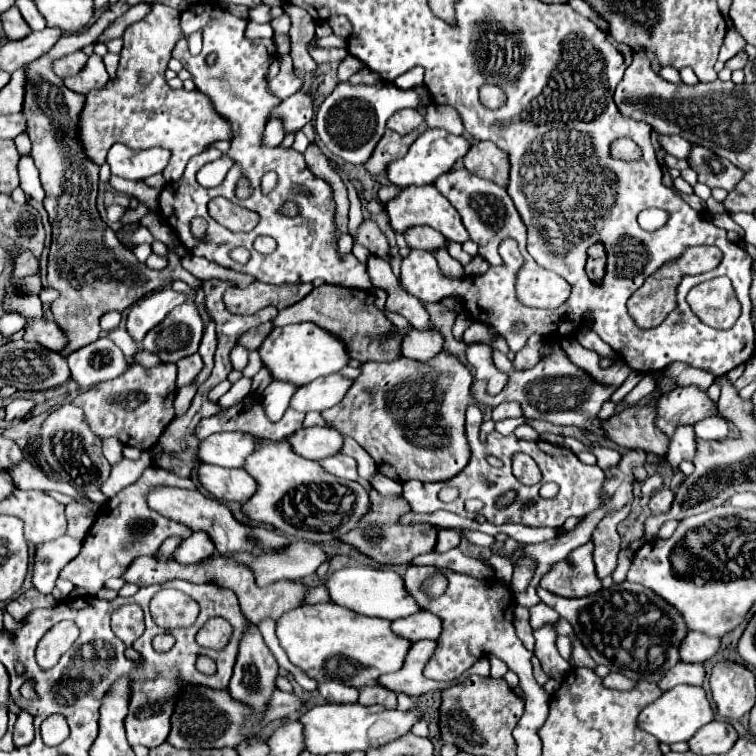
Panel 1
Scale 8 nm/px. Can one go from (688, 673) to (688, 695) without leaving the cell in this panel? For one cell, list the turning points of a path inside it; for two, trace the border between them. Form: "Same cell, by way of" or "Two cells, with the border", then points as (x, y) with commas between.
Two cells, with the border (663, 691), (671, 690), (672, 688), (674, 688), (674, 686), (680, 684), (689, 684), (694, 686), (702, 685)

